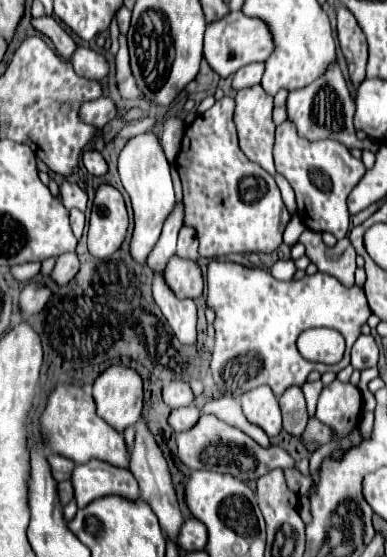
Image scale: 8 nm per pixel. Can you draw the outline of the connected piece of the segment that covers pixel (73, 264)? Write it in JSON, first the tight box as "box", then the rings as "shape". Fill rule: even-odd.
{"box":[51,252,79,284],"shape":[[[67,252],[57,258],[57,264],[51,272],[51,278],[57,284],[67,284],[71,278],[75,278],[77,272],[79,272],[79,258],[75,252]]]}

